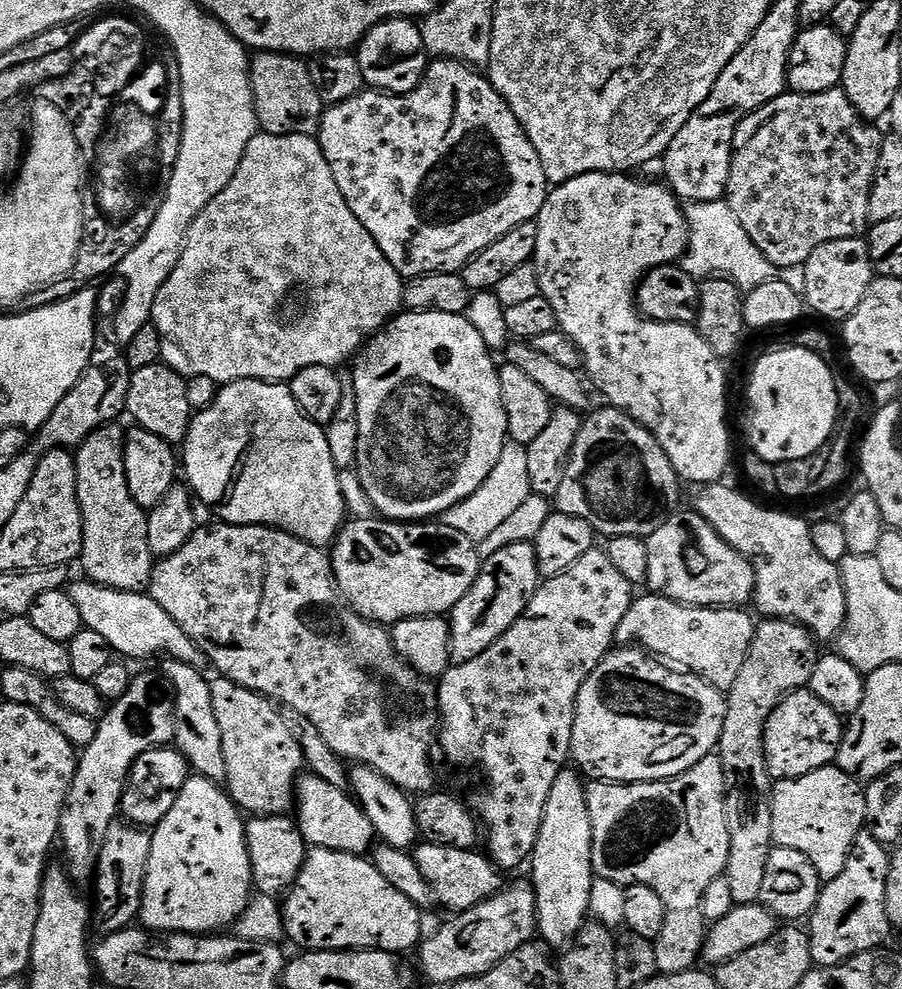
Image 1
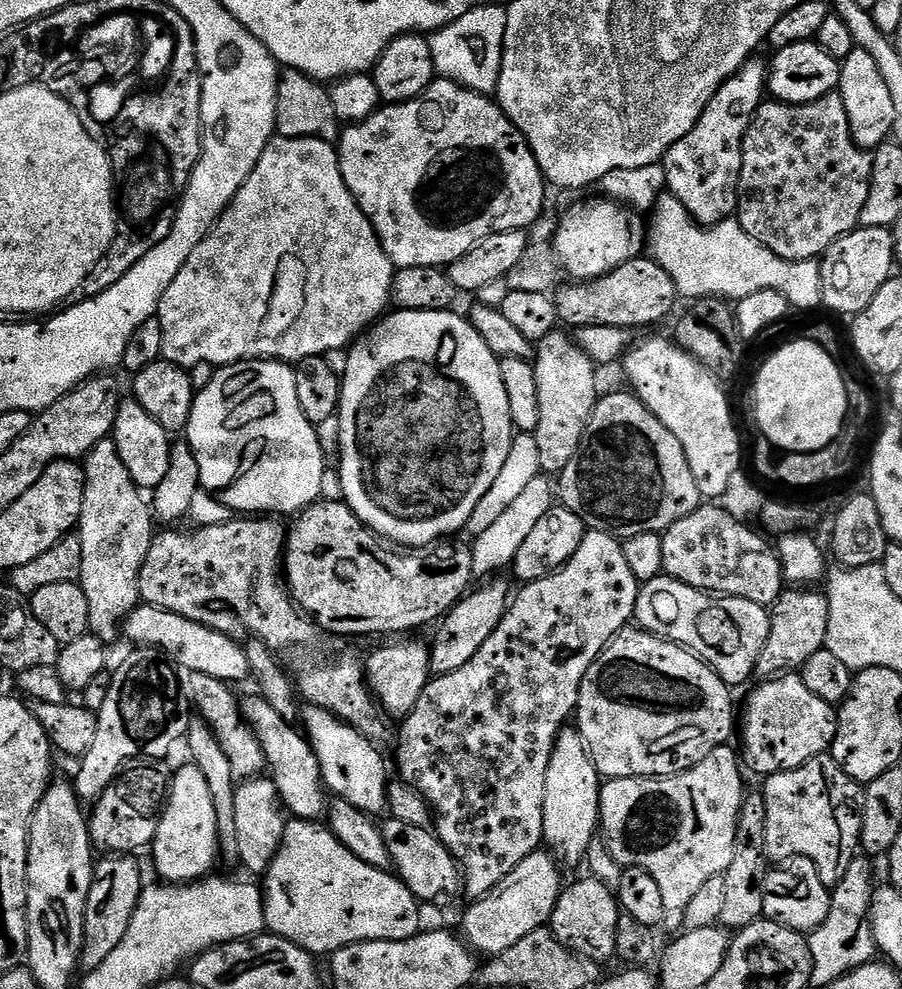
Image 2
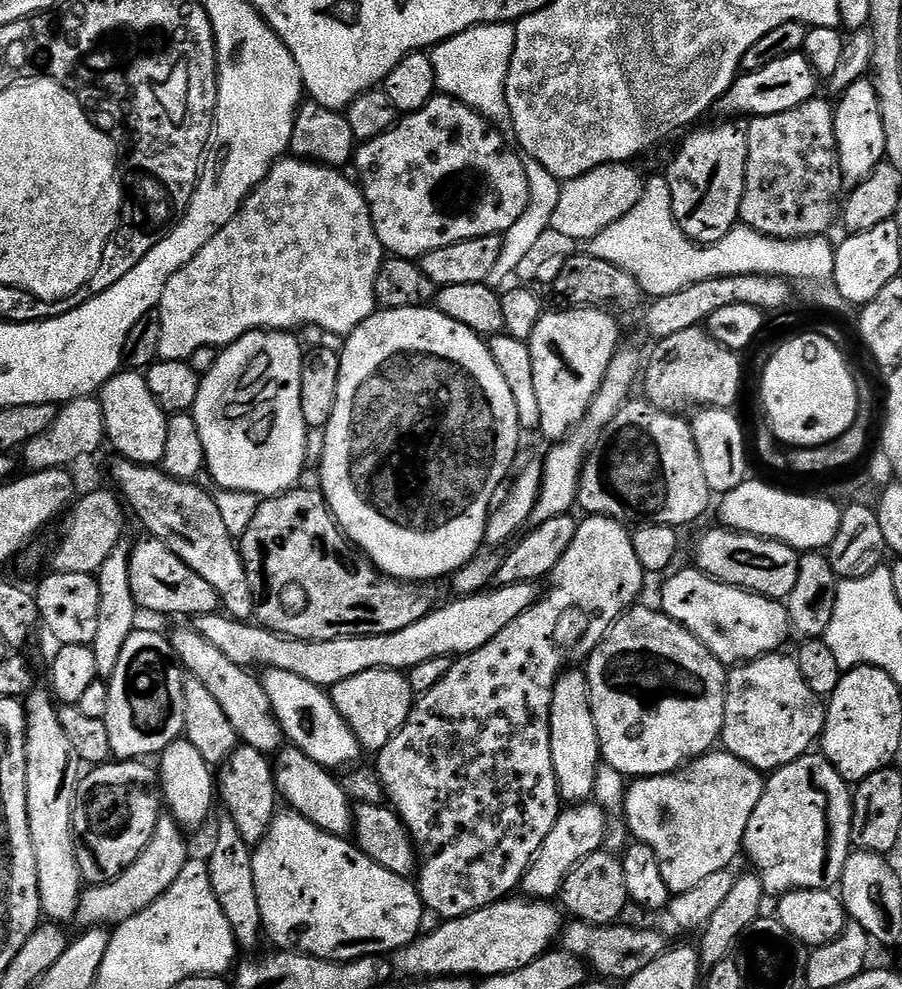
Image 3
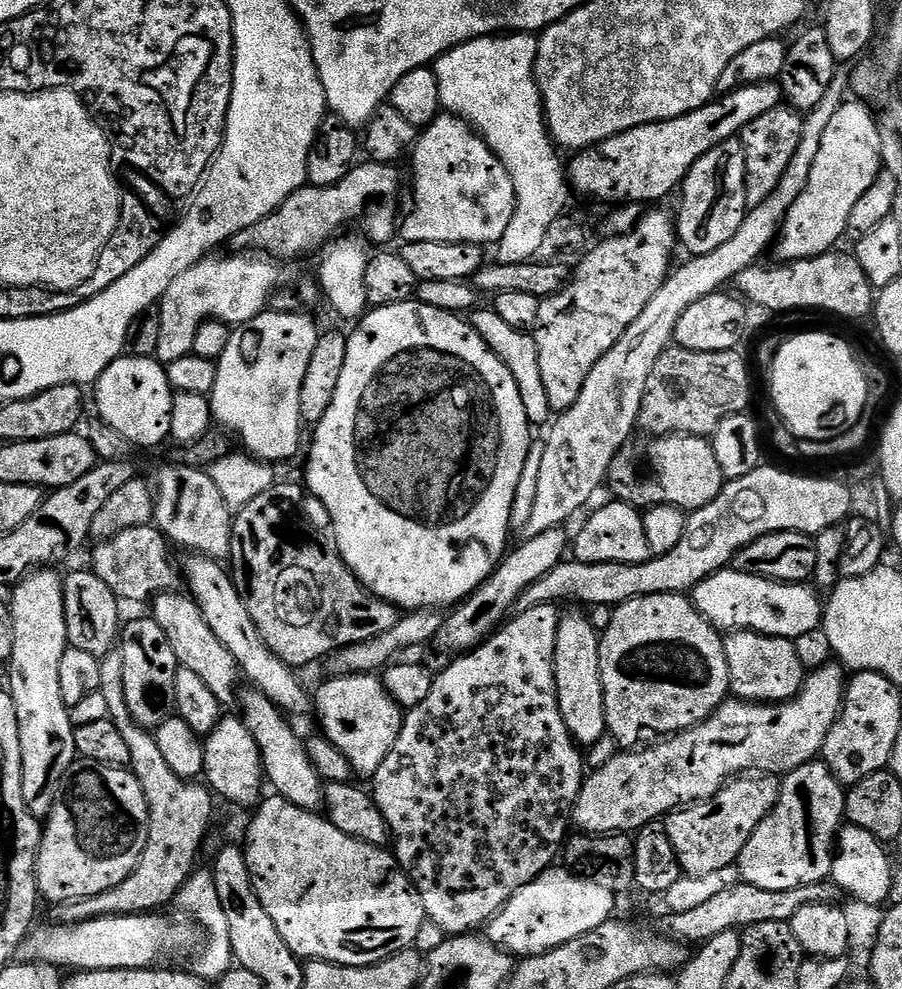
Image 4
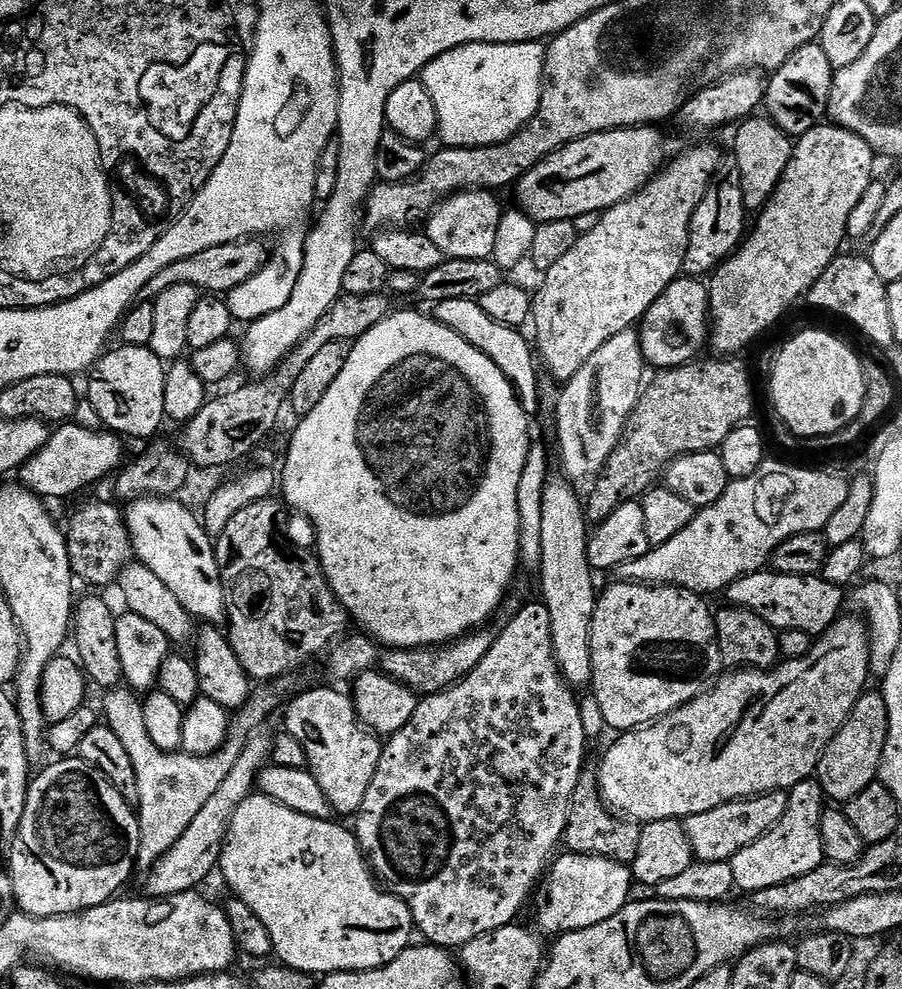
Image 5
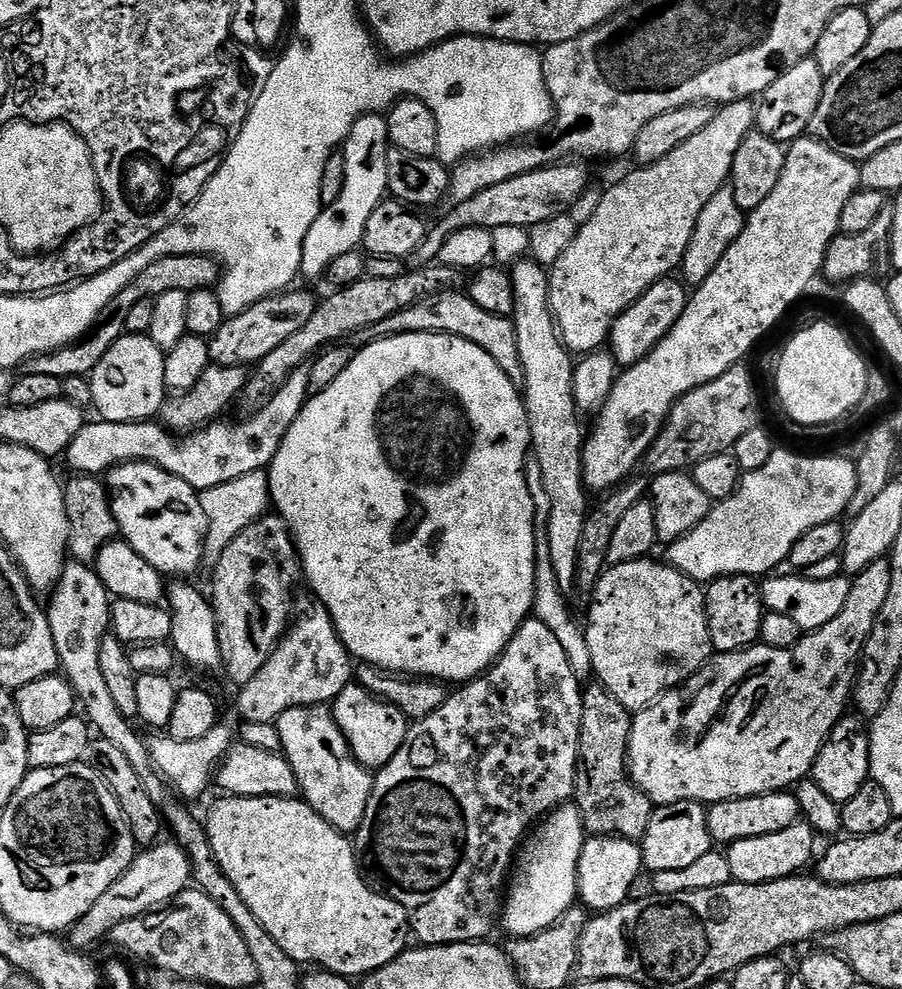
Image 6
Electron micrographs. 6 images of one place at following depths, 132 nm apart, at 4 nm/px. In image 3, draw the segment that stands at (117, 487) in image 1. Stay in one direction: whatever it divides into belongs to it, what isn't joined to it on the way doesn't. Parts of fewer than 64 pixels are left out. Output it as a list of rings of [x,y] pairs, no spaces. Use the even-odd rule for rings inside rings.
[[[127,543],[114,546],[114,550],[106,562],[102,562],[100,571],[95,573],[98,582],[98,634],[90,647],[94,650],[94,662],[98,666],[97,677],[107,680],[114,674],[114,666],[118,666],[118,658],[122,655],[122,646],[126,646],[126,638],[137,631],[136,599],[130,590],[130,548]]]

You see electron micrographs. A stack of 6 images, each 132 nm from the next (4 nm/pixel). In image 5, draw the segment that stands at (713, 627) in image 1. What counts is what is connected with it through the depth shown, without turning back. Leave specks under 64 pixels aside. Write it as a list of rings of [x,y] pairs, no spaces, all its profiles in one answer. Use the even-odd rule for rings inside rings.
[[[771,570],[751,572],[749,576],[738,578],[733,584],[728,585],[726,589],[727,596],[727,603],[729,605],[738,608],[749,608],[751,612],[758,614],[774,629],[783,630],[785,628],[793,628],[794,630],[802,630],[809,634],[825,632],[841,615],[842,609],[840,607],[846,604],[845,589],[841,585],[826,582],[823,575],[784,576],[781,572],[773,572]]]

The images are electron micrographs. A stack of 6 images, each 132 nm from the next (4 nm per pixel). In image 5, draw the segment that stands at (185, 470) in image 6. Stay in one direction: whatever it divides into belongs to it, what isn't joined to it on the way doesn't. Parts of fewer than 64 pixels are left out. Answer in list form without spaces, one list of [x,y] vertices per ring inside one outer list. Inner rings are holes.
[[[73,422],[61,424],[49,435],[46,446],[18,469],[19,483],[49,501],[76,496],[83,488],[106,479],[108,475],[111,477],[125,463],[123,443],[125,441],[111,430],[83,429]]]

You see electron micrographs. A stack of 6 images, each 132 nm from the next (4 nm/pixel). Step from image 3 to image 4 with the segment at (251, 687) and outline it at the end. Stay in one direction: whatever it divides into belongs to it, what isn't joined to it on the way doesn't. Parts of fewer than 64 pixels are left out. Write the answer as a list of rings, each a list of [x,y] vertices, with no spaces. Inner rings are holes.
[[[176,590],[159,593],[150,604],[152,607],[151,619],[156,620],[158,626],[162,626],[176,655],[177,665],[191,670],[193,674],[198,674],[198,678],[202,678],[202,682],[206,682],[206,686],[214,693],[214,698],[218,698],[221,706],[235,705],[238,700],[236,683],[241,683],[242,673],[236,667],[234,654],[230,654],[230,650],[226,650],[226,646],[222,646],[222,642],[218,642],[214,630],[210,630],[206,618],[202,618],[202,610],[191,595],[179,596],[178,593],[179,591]]]

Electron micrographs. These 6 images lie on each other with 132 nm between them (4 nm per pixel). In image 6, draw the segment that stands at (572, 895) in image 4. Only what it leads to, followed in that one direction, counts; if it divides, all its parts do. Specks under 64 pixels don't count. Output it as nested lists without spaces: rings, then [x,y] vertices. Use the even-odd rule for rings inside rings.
[[[589,835],[582,846],[578,862],[576,890],[578,900],[585,909],[593,913],[609,912],[628,900],[628,891],[644,868],[644,854],[641,845],[634,840],[623,840],[621,836]]]

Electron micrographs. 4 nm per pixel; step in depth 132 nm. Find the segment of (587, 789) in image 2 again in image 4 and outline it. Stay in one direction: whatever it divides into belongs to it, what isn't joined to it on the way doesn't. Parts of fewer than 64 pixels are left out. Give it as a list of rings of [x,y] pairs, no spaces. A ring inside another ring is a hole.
[[[568,612],[560,621],[555,621],[554,682],[556,704],[568,727],[573,741],[580,746],[591,746],[605,739],[604,695],[600,681],[600,636],[598,628],[580,612]]]

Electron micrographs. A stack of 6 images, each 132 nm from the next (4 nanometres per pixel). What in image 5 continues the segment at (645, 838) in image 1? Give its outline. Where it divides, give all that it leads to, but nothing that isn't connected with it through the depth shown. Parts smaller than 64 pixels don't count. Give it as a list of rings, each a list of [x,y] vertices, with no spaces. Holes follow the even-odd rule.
[[[763,792],[760,796],[749,796],[743,800],[731,800],[722,806],[714,806],[714,810],[706,810],[706,814],[694,814],[683,821],[686,838],[690,840],[692,855],[696,860],[706,862],[731,861],[738,850],[750,846],[758,838],[762,838],[786,814],[788,792]]]

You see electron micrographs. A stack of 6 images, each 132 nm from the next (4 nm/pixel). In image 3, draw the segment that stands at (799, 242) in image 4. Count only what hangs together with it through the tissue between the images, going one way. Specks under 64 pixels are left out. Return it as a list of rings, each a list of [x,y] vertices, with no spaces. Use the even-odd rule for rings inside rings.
[[[871,79],[854,82],[850,90],[839,93],[835,101],[834,134],[840,155],[839,175],[848,186],[861,184],[874,170],[874,166],[885,163],[886,134],[882,130],[882,110],[878,110],[878,96],[874,94]]]

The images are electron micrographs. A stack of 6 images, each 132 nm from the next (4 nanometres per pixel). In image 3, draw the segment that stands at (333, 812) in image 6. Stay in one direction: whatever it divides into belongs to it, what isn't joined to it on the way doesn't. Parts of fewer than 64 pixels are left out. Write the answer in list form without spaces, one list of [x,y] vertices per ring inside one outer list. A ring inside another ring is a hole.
[[[375,668],[362,674],[354,674],[354,678],[346,678],[346,682],[338,682],[330,689],[330,695],[338,714],[350,726],[354,738],[358,738],[361,749],[365,753],[378,754],[402,730],[412,713],[414,693],[407,675],[395,668]]]

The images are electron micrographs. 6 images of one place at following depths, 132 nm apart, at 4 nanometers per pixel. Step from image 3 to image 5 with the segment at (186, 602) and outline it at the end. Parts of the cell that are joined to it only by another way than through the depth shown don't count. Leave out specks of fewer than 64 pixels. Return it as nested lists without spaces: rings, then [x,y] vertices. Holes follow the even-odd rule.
[[[92,500],[84,504],[72,516],[68,528],[66,524],[66,535],[68,537],[68,557],[72,567],[72,575],[77,581],[85,580],[93,584],[93,589],[104,590],[107,584],[115,585],[120,578],[120,572],[128,564],[133,563],[134,553],[132,550],[132,535],[128,532],[128,525],[124,522],[124,512],[116,509],[115,503],[107,504],[104,500]]]

